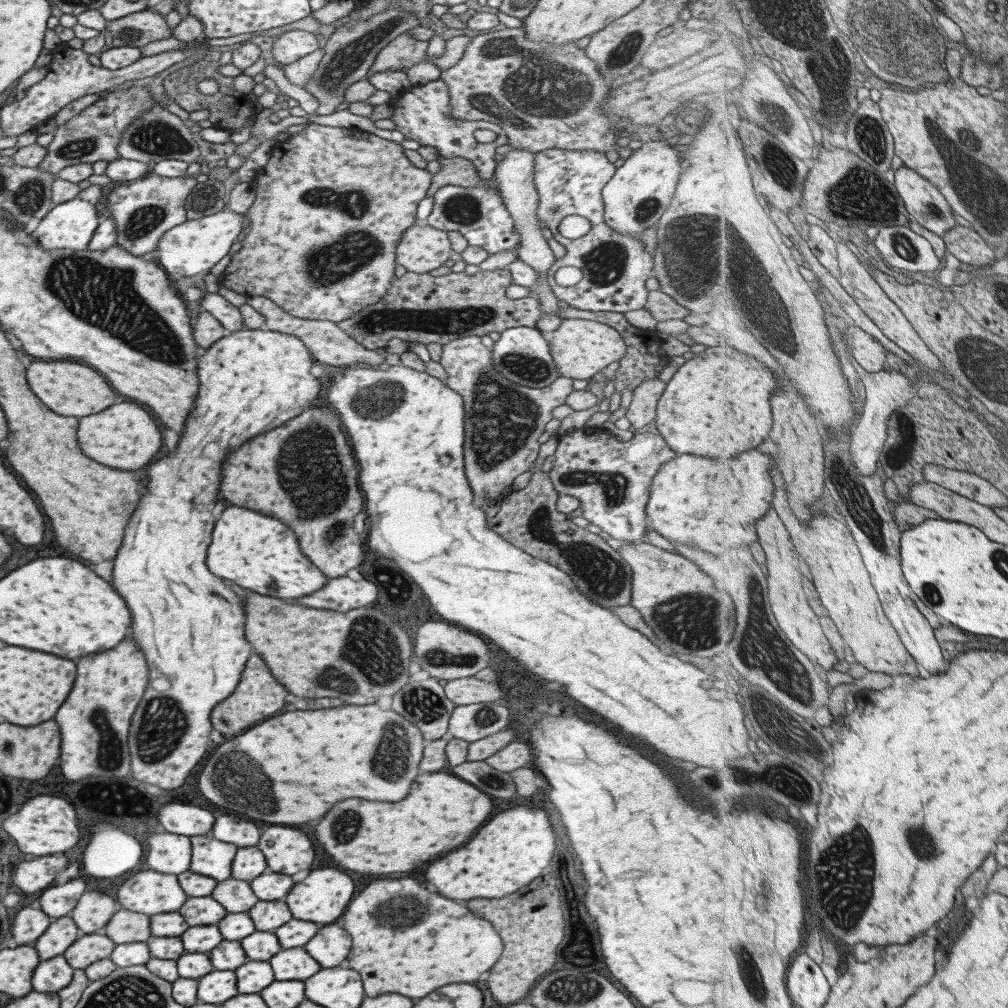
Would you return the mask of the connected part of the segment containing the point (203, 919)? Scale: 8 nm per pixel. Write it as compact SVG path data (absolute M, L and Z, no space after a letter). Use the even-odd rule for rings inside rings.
M201 896L200 898L189 897L180 907L179 913L190 927L217 925L228 912L211 896Z

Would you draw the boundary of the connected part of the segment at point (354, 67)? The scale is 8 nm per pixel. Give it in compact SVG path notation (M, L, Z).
M398 6L380 11L380 14L374 14L368 20L352 20L346 26L336 29L324 46L323 57L316 73L304 87L304 90L310 92L319 101L320 112L318 114L320 116L332 114L335 108L345 101L345 91L348 90L348 86L367 79L370 66L374 64L375 58L382 49L392 40L406 33L407 30L414 29L420 24L420 20L416 18L414 12Z

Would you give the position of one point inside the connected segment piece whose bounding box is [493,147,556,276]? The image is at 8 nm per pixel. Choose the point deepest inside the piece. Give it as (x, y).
(514, 175)

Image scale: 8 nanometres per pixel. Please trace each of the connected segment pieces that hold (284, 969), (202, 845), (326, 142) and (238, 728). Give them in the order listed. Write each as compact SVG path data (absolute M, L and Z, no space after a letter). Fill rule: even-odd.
M303 946L281 949L270 960L276 981L306 981L321 970Z
M210 834L190 836L191 865L189 870L217 881L231 876L231 864L238 846L216 840Z
M311 121L302 131L291 135L283 144L278 144L271 152L271 158L267 161L267 165L259 168L251 182L256 198L250 208L243 214L245 222L250 223L250 225L246 225L242 248L233 255L231 262L218 276L220 285L224 285L228 289L238 292L238 294L270 298L282 310L296 318L329 320L336 323L350 318L356 311L362 310L365 306L378 302L380 297L392 286L392 279L395 277L394 267L397 264L395 253L397 242L403 236L405 230L418 223L416 220L416 208L418 208L420 200L426 196L425 192L428 192L431 183L431 174L425 168L414 166L406 158L406 153L407 151L402 144L380 138L368 131L352 127L341 128L318 125L315 121ZM362 230L368 232L368 234L362 234L362 236L368 238L368 246L364 244L364 246L344 246L344 248L340 246L340 248L334 248L334 244L346 242L346 240L350 240L354 236L354 234L346 234L346 232L362 232Z
M250 656L250 660L246 662L246 668L244 672L241 672L242 680L238 684L238 688L234 689L234 694L230 698L226 698L224 702L220 702L214 710L212 710L212 726L214 730L218 730L222 736L226 738L232 738L236 734L240 734L242 730L258 724L260 720L272 716L274 712L278 712L282 706L284 706L284 698L286 698L286 690L284 686L280 686L270 670L266 668L266 664L262 662L260 656Z

